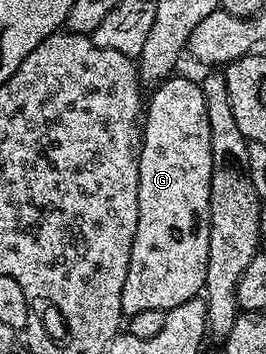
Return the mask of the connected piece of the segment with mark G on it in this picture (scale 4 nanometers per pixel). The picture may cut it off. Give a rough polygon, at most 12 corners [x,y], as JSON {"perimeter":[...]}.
{"perimeter":[[201,84],[144,105],[126,315],[206,283],[212,175]]}

